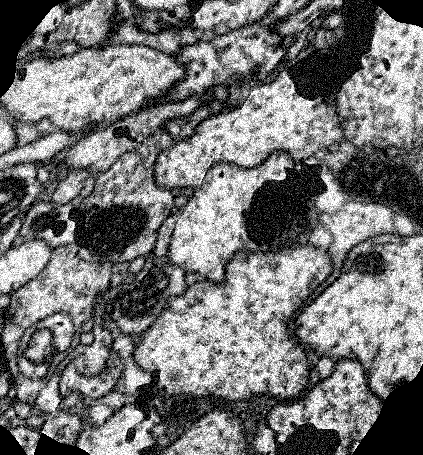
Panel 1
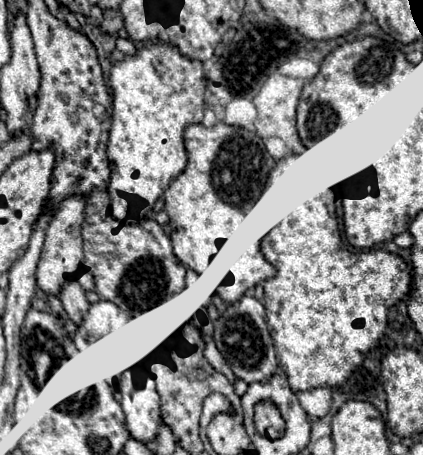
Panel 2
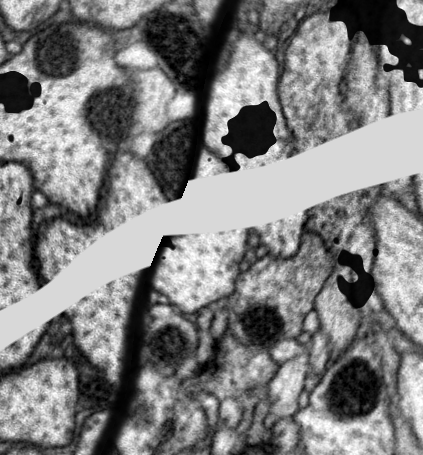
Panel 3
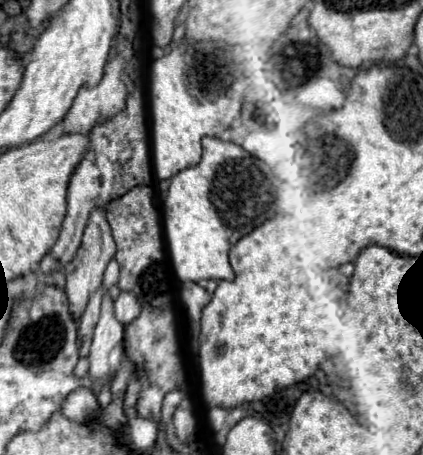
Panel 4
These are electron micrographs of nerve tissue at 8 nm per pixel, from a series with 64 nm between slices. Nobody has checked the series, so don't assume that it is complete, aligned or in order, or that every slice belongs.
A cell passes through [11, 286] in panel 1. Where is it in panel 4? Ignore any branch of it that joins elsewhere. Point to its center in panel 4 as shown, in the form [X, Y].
[108, 337]

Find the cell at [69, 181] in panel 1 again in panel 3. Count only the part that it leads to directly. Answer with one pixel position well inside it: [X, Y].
[319, 352]

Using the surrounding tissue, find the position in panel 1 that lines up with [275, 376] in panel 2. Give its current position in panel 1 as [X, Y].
[131, 332]

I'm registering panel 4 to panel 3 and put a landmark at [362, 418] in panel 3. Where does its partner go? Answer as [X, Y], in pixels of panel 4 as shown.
[16, 367]

